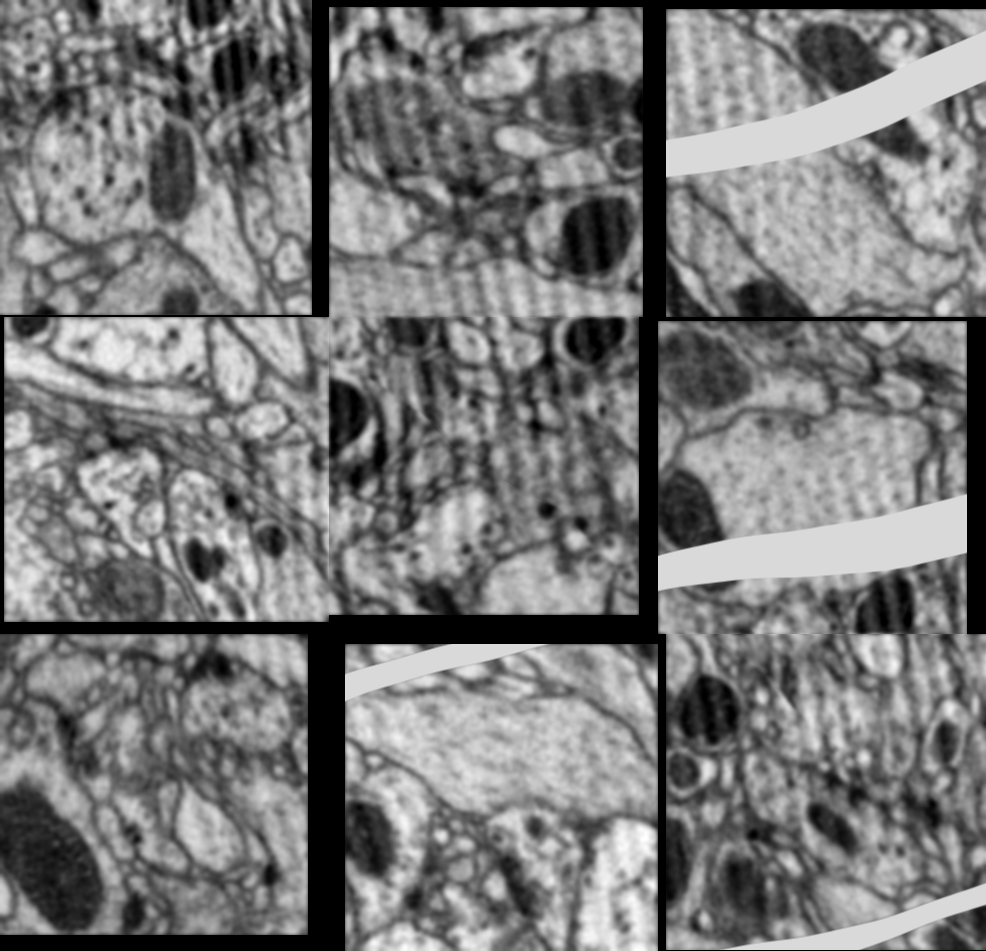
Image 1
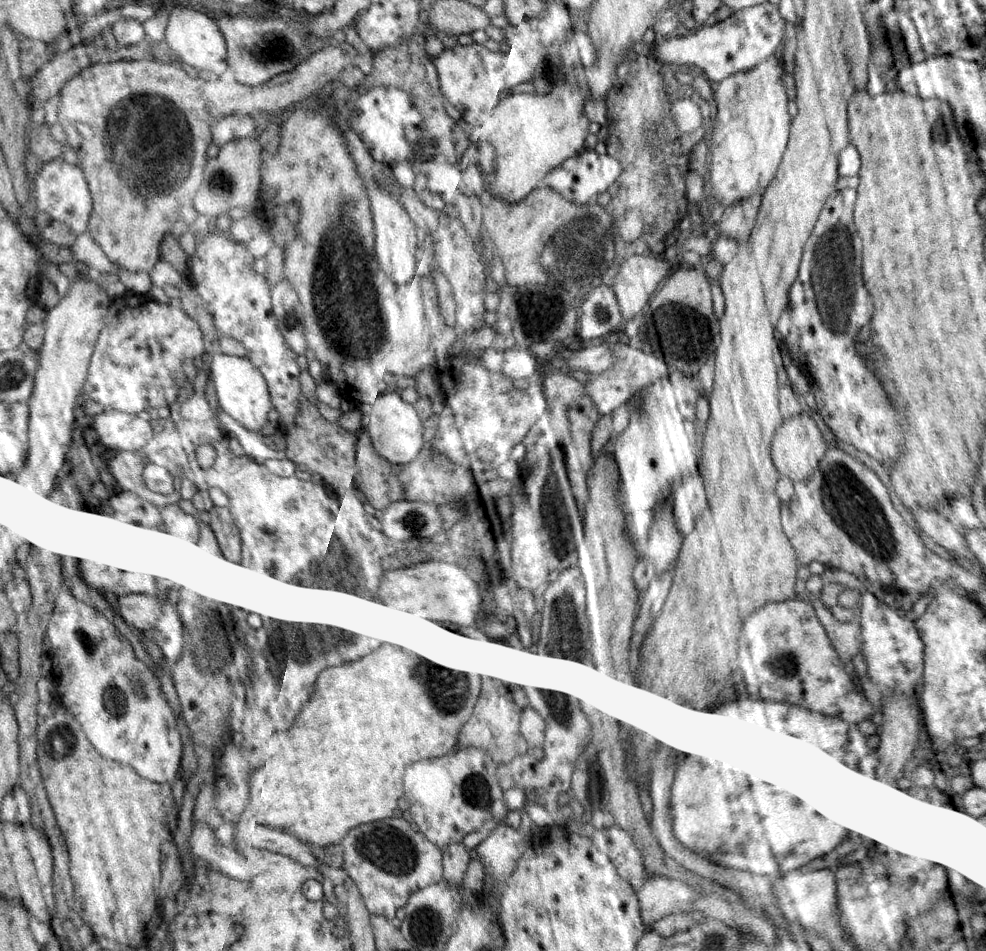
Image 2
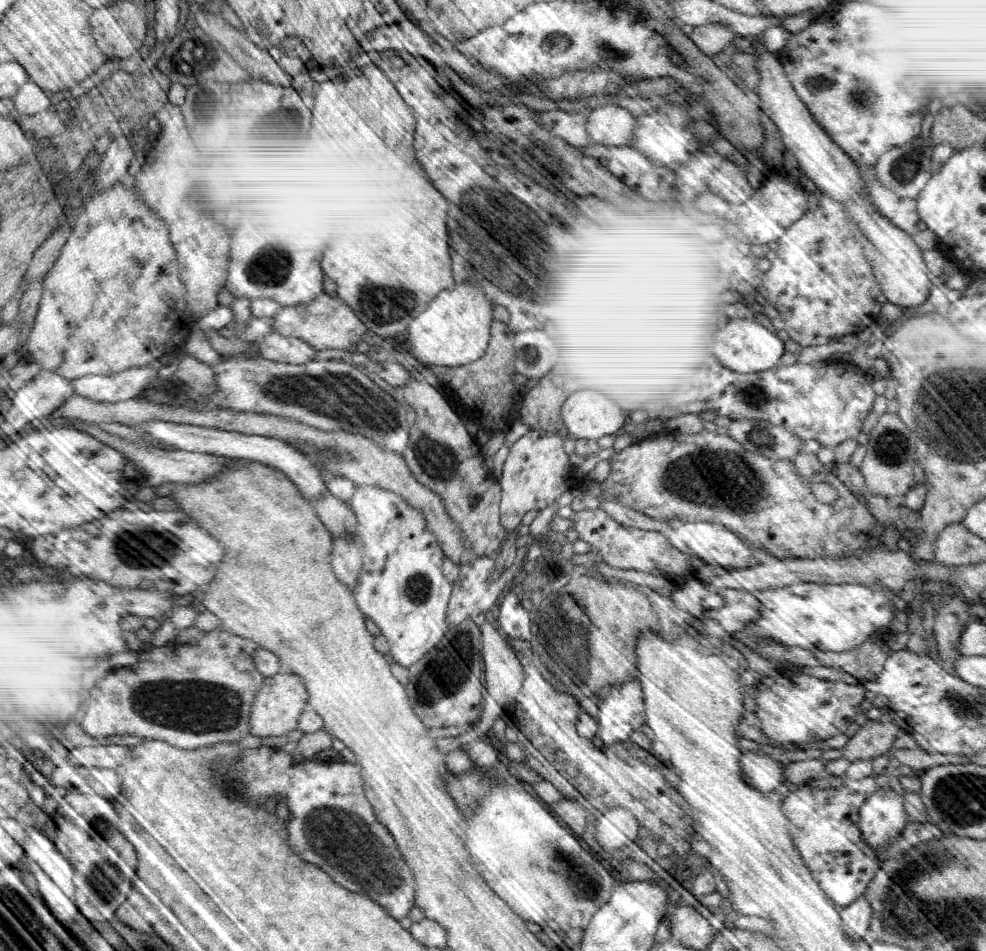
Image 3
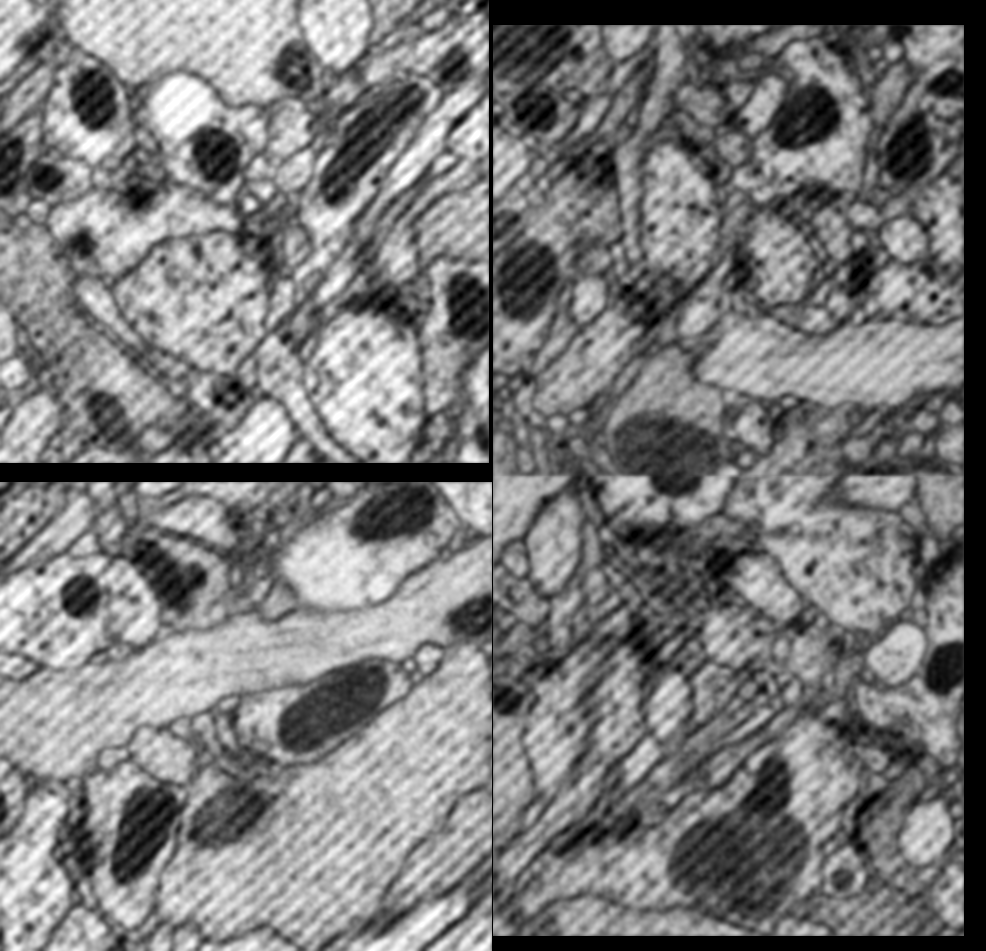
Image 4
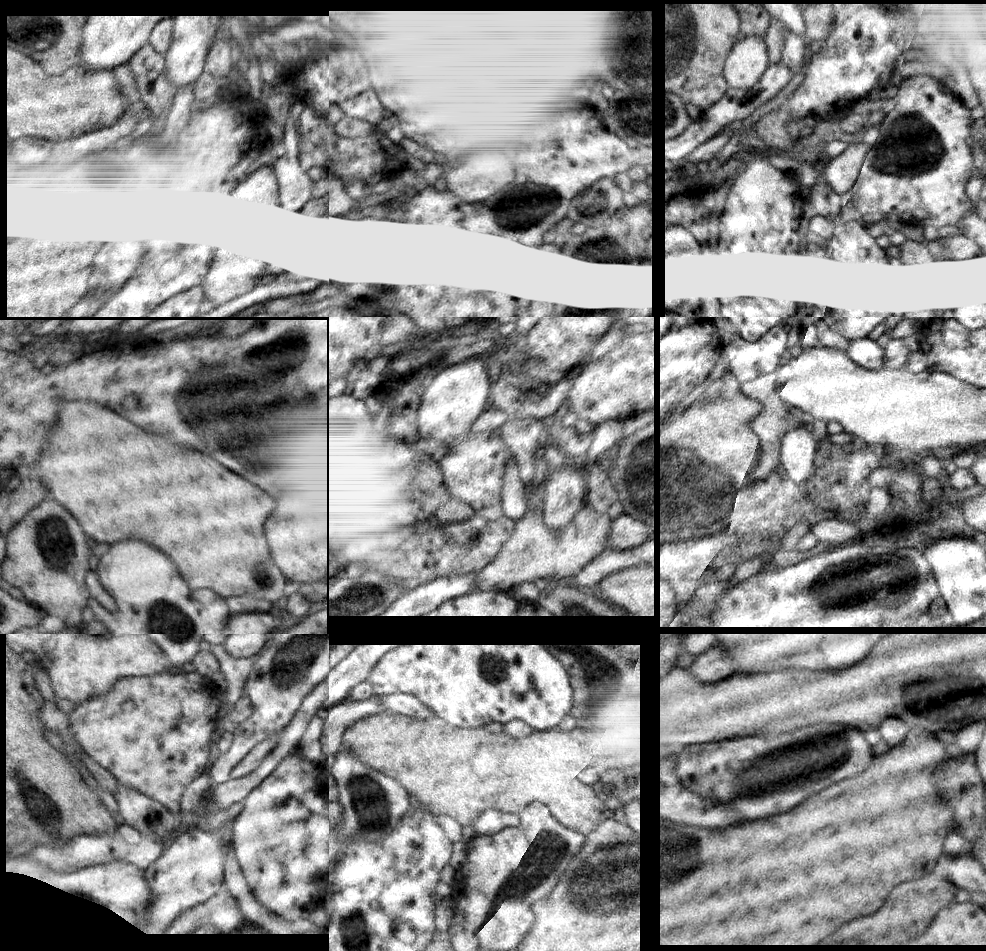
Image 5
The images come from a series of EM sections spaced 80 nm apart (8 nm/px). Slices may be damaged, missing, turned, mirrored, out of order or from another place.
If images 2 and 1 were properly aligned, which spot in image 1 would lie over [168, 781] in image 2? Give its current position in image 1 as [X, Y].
[902, 348]

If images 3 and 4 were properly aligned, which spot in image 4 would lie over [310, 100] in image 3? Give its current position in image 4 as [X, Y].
[70, 52]

